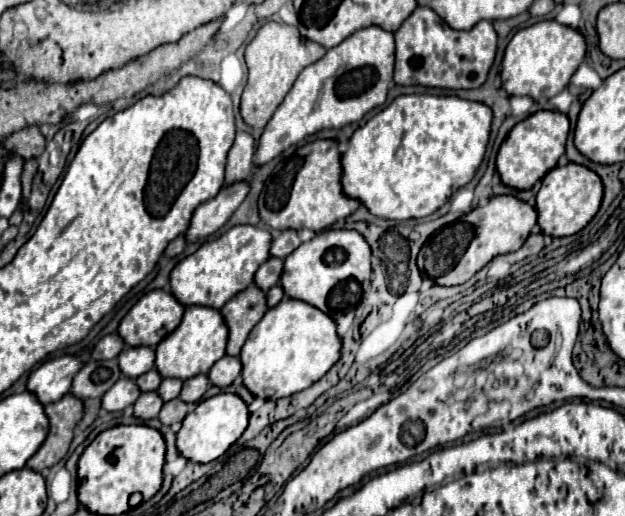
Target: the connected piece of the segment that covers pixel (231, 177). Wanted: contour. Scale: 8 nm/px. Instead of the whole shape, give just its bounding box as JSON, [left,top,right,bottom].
[224,132,254,186]

